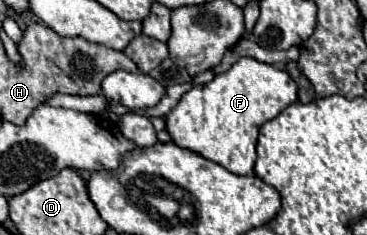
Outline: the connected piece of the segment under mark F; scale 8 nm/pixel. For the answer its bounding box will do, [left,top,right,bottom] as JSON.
[166,57,298,175]

